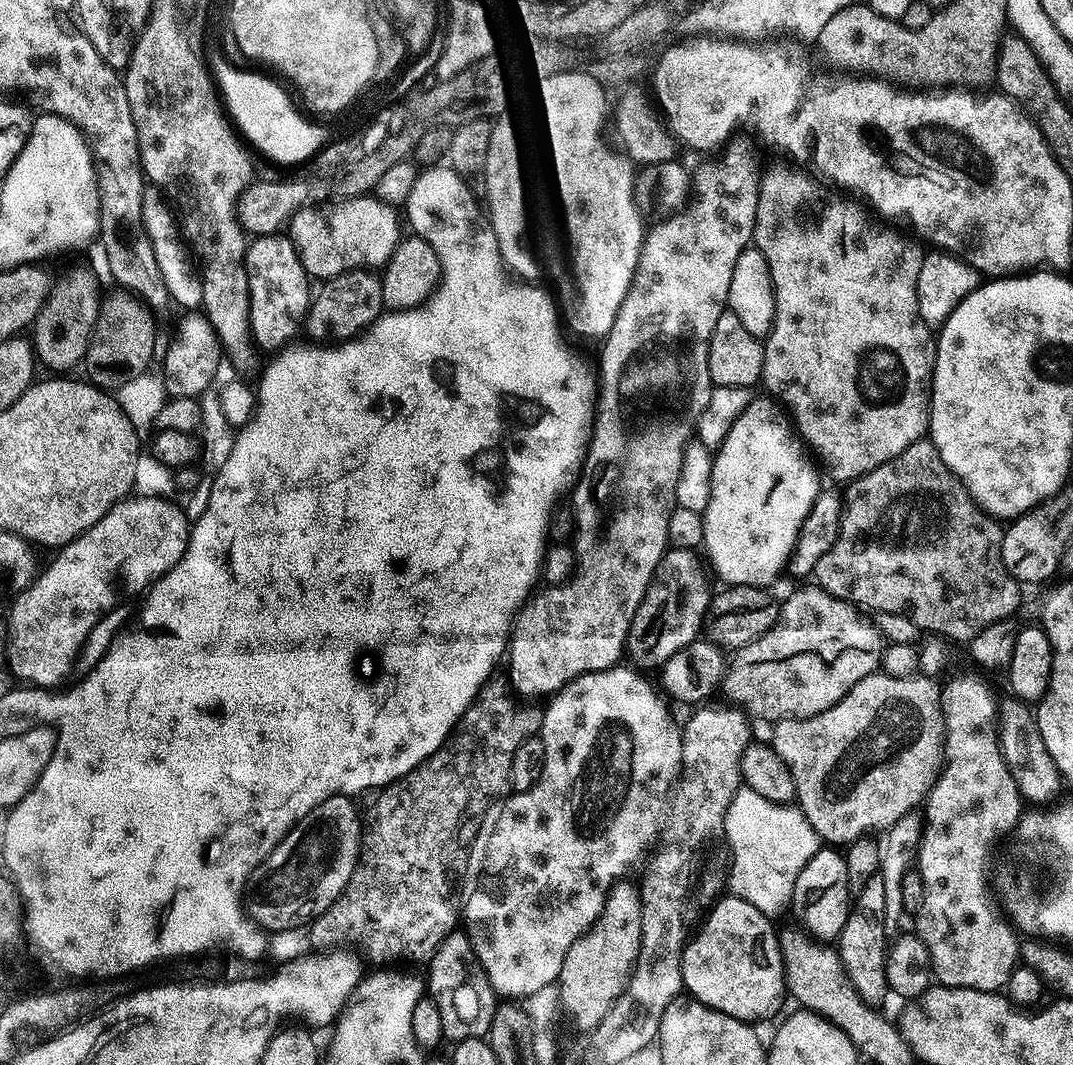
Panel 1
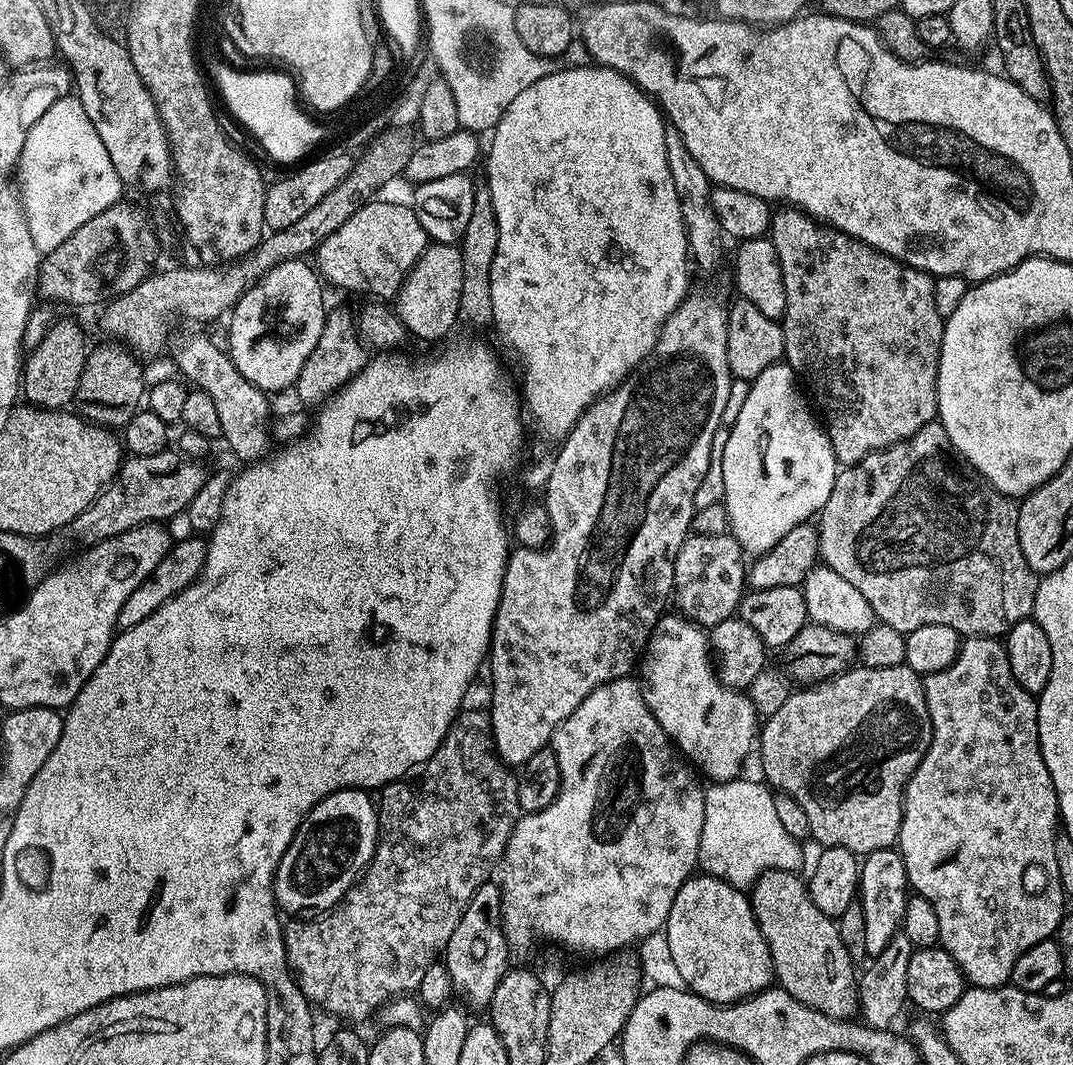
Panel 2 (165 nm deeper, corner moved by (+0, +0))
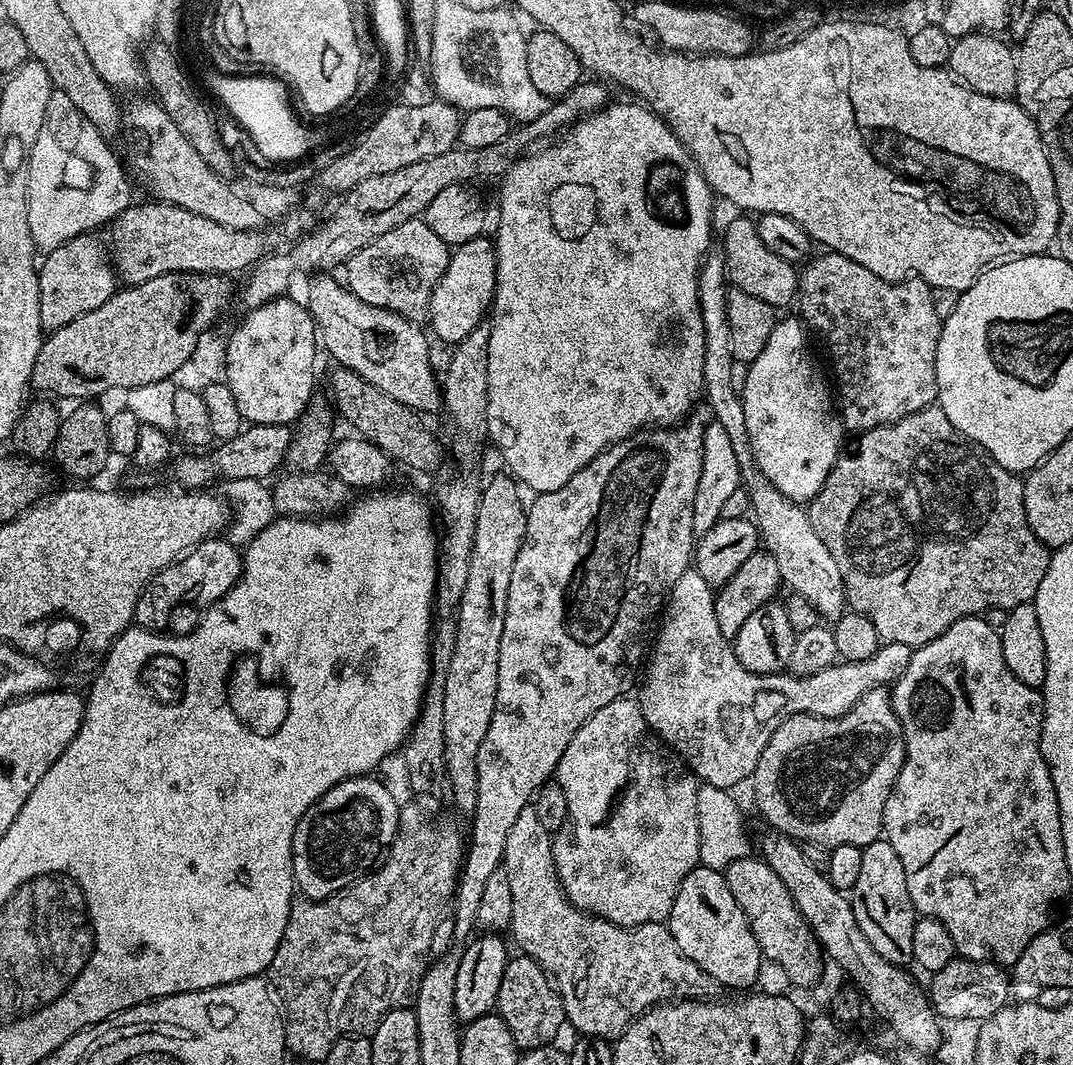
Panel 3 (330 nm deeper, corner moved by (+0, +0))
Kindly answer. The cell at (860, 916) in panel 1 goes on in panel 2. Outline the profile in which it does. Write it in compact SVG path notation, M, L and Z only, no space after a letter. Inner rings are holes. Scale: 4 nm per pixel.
M895 847L874 850L860 860L858 902L862 906L862 918L866 918L866 950L869 957L882 954L890 938L901 931L909 895L910 885L904 859Z

